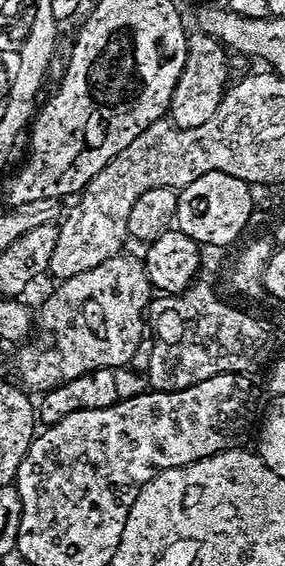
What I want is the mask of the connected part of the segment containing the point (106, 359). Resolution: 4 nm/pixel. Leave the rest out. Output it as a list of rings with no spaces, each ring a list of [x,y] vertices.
[[[128,254],[110,257],[102,261],[102,265],[94,265],[94,269],[78,273],[78,277],[59,280],[55,284],[56,292],[41,305],[40,311],[38,307],[39,330],[41,327],[44,331],[53,331],[56,344],[45,351],[40,347],[19,348],[20,356],[16,359],[16,367],[20,370],[19,382],[29,392],[43,393],[90,370],[127,368],[131,364],[134,349],[138,349],[138,345],[146,339],[146,312],[154,298],[154,288],[148,279],[143,258],[136,256],[135,259]]]

